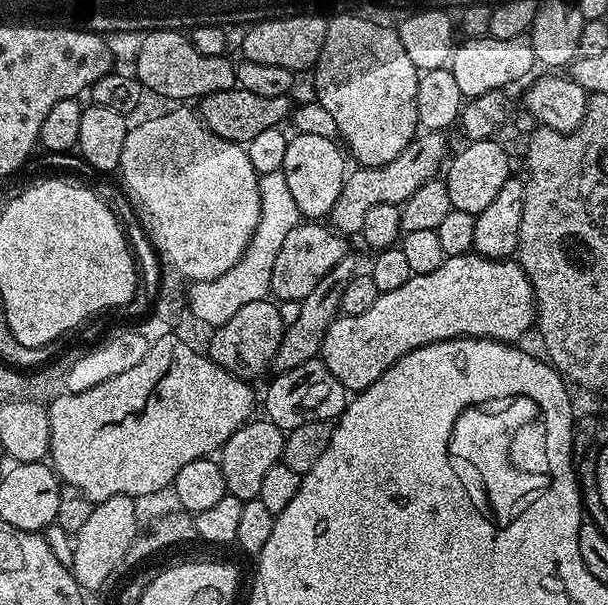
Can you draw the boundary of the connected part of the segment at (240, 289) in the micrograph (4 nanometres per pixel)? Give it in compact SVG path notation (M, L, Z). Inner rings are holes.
M281 169L261 174L258 179L260 187L260 219L256 223L256 231L244 251L244 255L224 275L211 281L196 281L188 289L188 313L209 327L217 327L228 323L240 307L247 303L264 301L270 297L272 281L272 263L276 263L276 255L284 244L288 231L300 223L300 214L296 201L292 199L292 191L288 191L288 181L284 179Z

